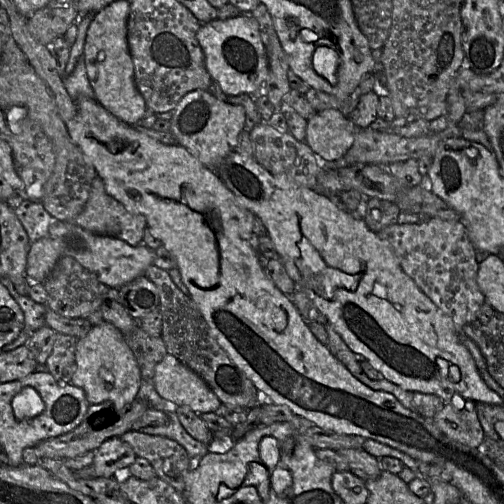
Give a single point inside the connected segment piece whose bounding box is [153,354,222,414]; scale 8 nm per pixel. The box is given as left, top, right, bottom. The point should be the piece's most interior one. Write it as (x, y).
(175, 382)

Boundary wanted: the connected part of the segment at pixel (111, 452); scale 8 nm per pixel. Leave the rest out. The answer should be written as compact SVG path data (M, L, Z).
M112 437L104 441L96 451L94 451L93 465L98 477L120 479L128 473L128 467L133 464L137 455L133 448L120 437Z

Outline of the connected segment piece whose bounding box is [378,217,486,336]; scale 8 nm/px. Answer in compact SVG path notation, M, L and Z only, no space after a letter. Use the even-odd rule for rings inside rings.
M431 217L419 224L397 223L384 227L378 232L378 235L391 248L403 271L415 281L438 308L452 319L459 336L465 325L472 324L477 320L480 307L486 300L476 280L479 268L477 250L472 244L462 220Z

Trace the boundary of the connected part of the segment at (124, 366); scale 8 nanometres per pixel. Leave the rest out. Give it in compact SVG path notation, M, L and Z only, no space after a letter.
M103 320L94 325L86 336L78 339L76 365L76 371L71 383L85 391L90 404L111 401L117 406L125 406L137 399L142 382L140 366L133 351L126 342L125 335L111 323Z

